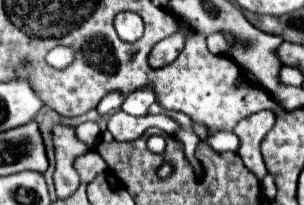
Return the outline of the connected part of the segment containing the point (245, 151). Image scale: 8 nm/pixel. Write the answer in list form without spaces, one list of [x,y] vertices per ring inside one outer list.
[[[260,110],[260,112],[244,118],[236,126],[236,136],[240,138],[238,156],[242,158],[244,166],[254,176],[258,176],[260,182],[268,174],[262,154],[260,154],[260,142],[264,140],[266,132],[272,130],[272,124],[276,124],[276,114],[272,110]]]

